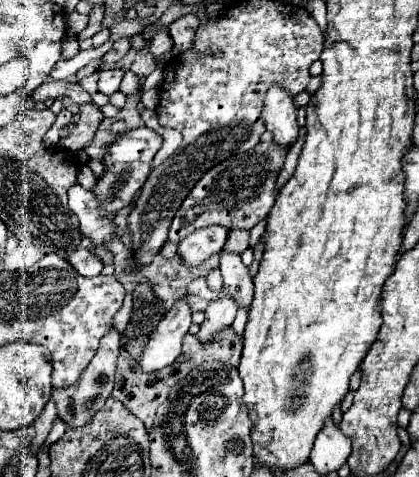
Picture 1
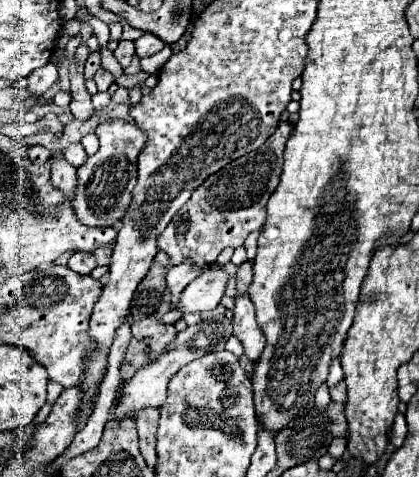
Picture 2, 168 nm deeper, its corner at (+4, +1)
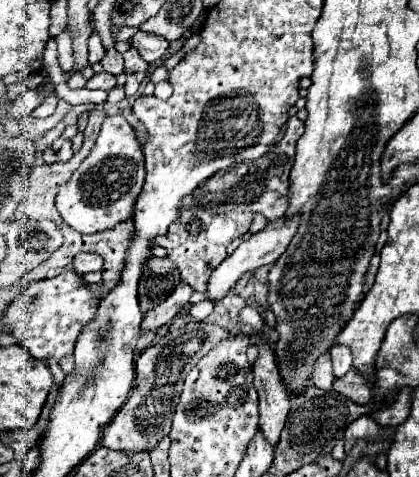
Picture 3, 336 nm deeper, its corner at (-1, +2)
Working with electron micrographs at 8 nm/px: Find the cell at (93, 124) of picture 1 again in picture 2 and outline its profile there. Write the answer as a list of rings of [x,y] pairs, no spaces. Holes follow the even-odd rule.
[[[81,44],[75,50],[75,56],[71,60],[71,68],[69,68],[69,80],[71,80],[71,114],[79,120],[87,120],[93,116],[95,108],[91,104],[91,96],[85,88],[85,78],[83,78],[83,66],[87,56],[91,54],[91,50],[87,48],[87,44]]]

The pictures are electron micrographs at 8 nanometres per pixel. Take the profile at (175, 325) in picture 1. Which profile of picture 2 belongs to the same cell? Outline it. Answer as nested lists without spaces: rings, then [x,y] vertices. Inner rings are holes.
[[[211,266],[181,292],[175,308],[181,310],[183,316],[199,310],[213,310],[225,292],[225,284],[227,274]]]

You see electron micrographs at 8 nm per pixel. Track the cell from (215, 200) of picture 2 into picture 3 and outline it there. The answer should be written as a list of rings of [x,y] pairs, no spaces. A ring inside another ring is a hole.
[[[290,117],[290,125],[284,137],[272,145],[264,157],[232,167],[228,171],[218,171],[212,179],[206,179],[196,191],[182,199],[178,219],[168,227],[166,235],[156,237],[156,245],[164,247],[168,257],[180,269],[182,281],[194,291],[204,293],[212,271],[226,259],[226,247],[236,239],[244,237],[252,225],[256,213],[262,213],[268,221],[280,219],[288,209],[290,191],[290,171],[296,155],[296,141],[304,133],[304,121]]]

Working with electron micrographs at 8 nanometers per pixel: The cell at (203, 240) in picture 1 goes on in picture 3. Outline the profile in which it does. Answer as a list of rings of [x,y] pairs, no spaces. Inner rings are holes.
[[[180,283],[166,301],[162,301],[154,309],[146,311],[146,315],[142,319],[142,331],[156,333],[160,327],[170,323],[186,307],[186,303],[188,303],[192,293],[194,293],[192,287],[188,287],[186,283]]]

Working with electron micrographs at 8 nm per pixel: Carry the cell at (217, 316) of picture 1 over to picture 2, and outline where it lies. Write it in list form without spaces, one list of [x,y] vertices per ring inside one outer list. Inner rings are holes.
[[[215,316],[207,322],[201,322],[199,326],[189,326],[185,332],[179,332],[177,338],[167,346],[167,352],[157,358],[157,362],[143,366],[139,372],[135,372],[133,380],[125,388],[125,396],[121,398],[119,406],[115,406],[115,414],[121,418],[121,416],[131,416],[133,410],[141,410],[141,408],[149,408],[149,406],[155,406],[155,408],[163,406],[169,380],[191,360],[197,360],[205,354],[223,350],[225,342],[231,338],[231,334],[233,334],[233,324],[227,316]]]

